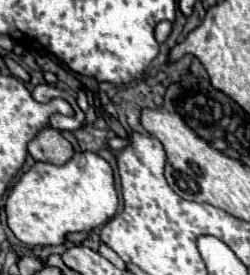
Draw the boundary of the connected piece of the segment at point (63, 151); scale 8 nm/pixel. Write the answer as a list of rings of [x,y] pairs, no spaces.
[[[55,128],[41,130],[29,144],[29,154],[37,162],[49,164],[65,164],[73,156],[71,142]]]

